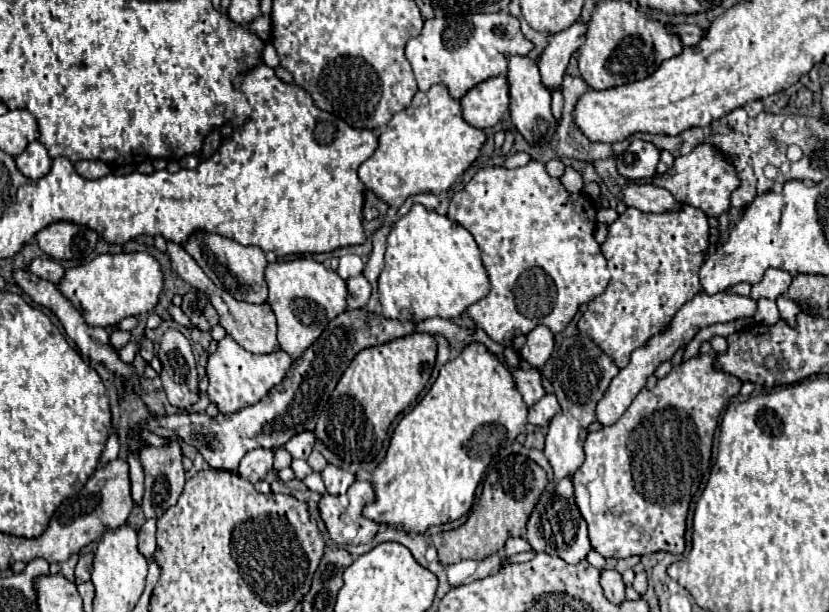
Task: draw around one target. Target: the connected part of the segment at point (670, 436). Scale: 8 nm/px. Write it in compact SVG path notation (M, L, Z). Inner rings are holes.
M698 352L696 356L692 356L690 360L684 360L682 364L674 366L670 370L670 374L666 374L664 378L658 380L658 384L648 390L648 388L642 388L638 392L638 396L634 398L634 402L630 404L630 408L624 412L624 416L608 426L608 428L602 428L598 432L590 432L586 442L584 442L584 454L586 454L586 460L584 464L574 472L572 480L574 480L574 496L576 496L576 504L588 524L588 534L590 534L590 544L594 546L596 552L600 552L604 558L628 558L628 556L642 556L642 554L650 554L650 552L658 552L658 550L664 550L664 552L672 552L672 554L682 554L684 552L684 532L686 532L686 514L688 514L688 506L690 506L690 500L692 500L692 464L690 464L690 454L688 452L710 452L712 450L712 438L714 438L714 430L718 426L718 418L720 418L720 412L722 408L740 392L740 386L742 386L742 380L732 376L732 374L726 374L724 370L718 370L714 368L714 354L702 354ZM624 462L630 462L630 470L632 474L628 476L628 480L624 480Z

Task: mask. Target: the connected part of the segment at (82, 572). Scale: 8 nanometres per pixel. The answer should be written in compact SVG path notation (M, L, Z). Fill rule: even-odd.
M88 552L88 554L80 554L80 560L76 564L76 584L82 584L82 582L88 582L90 580L90 570L92 570L92 560L94 556Z

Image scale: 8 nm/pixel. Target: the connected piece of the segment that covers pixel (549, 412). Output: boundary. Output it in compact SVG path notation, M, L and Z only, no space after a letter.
M546 394L542 400L538 400L534 406L528 408L528 422L534 426L546 426L550 418L560 410L560 404L554 394Z

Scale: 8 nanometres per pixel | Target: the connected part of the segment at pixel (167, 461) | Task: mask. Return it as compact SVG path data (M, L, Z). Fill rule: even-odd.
M176 440L162 448L148 446L140 452L140 462L146 474L146 492L142 500L144 516L146 520L160 518L184 492L180 446Z

